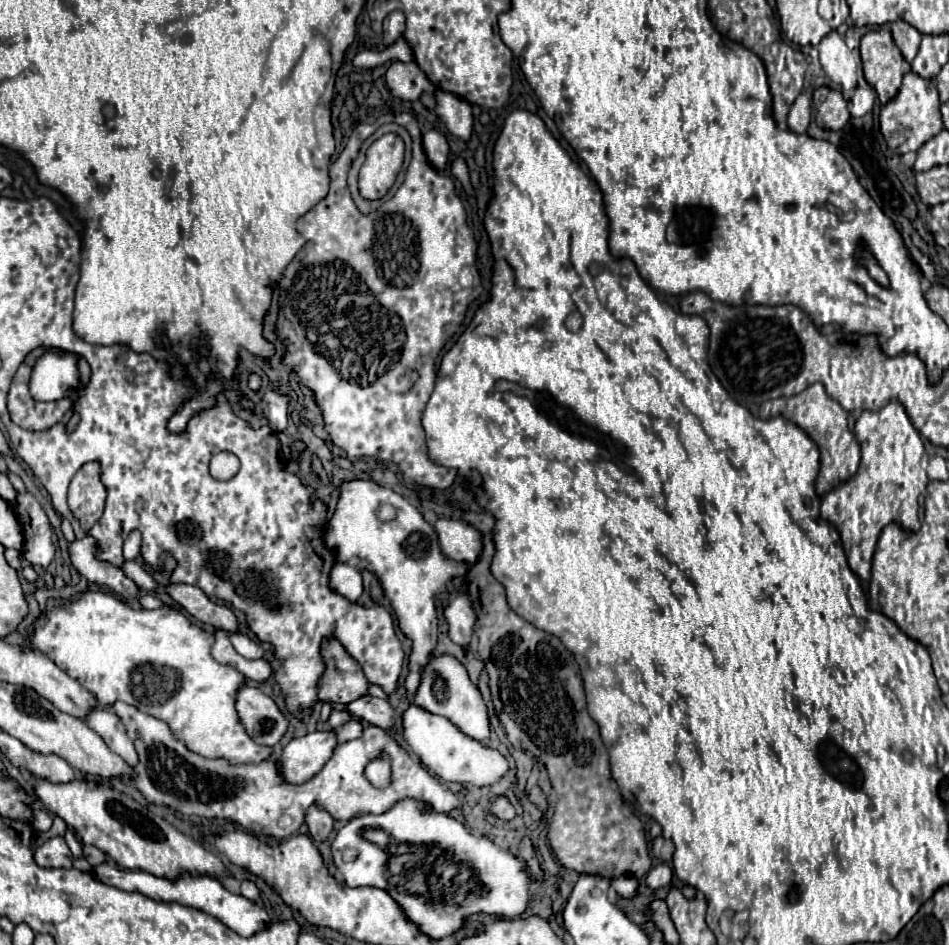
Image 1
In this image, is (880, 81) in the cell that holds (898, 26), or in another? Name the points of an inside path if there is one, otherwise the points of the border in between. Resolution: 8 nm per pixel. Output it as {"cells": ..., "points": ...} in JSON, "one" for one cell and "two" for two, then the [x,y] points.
{"cells":"two","points":[[888,28],[890,32],[892,32],[893,41],[895,42],[895,45],[897,45],[897,47],[901,50],[903,57],[910,64]]}

